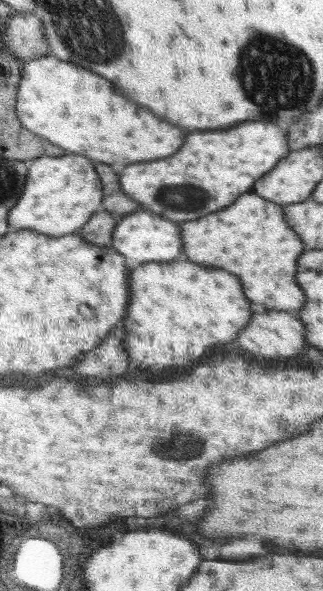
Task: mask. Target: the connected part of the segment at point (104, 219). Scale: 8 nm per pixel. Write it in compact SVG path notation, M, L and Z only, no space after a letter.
M98 210L88 222L76 230L83 240L95 245L111 246L112 232L122 216L108 211Z

